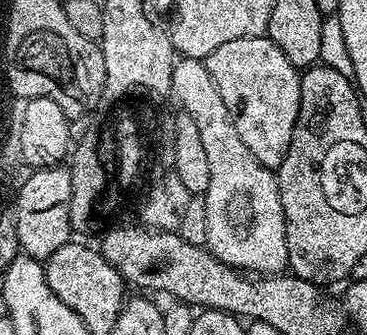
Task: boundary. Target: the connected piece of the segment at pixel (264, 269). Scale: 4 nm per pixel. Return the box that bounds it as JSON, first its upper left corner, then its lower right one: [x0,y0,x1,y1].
[170,59,287,274]

